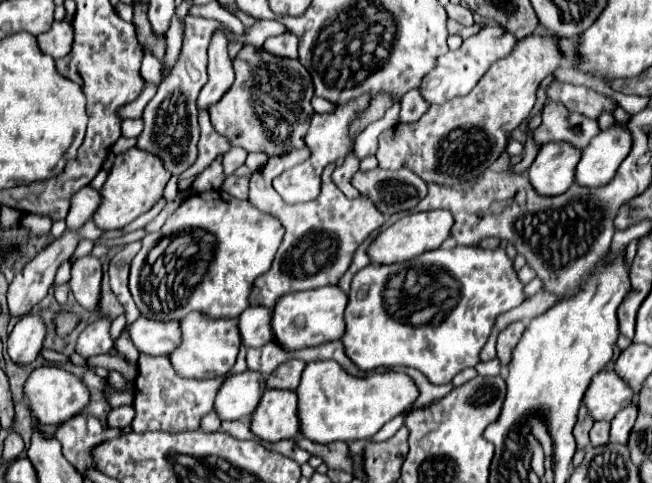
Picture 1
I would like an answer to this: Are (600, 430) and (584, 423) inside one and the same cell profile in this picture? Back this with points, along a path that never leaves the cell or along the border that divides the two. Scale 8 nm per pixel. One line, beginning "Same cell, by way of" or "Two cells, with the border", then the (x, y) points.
Two cells, with the border (591, 445), (589, 439), (589, 431), (592, 429), (594, 421)

